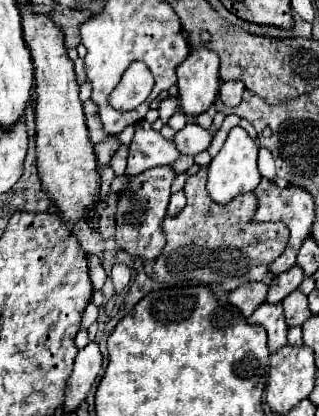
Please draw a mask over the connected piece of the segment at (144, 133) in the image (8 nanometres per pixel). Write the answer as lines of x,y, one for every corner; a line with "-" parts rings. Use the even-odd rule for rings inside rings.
149,122
137,124
135,138
129,146
129,162
125,176
137,176
155,166
169,166
179,158
179,152
171,140
165,140
151,128

